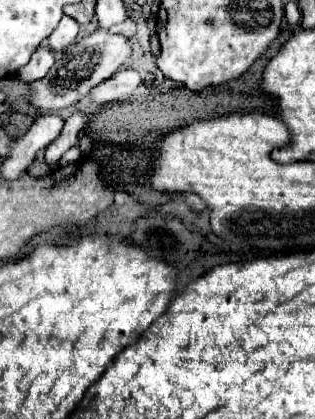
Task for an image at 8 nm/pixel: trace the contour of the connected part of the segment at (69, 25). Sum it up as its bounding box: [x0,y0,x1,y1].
[49,16,79,52]

